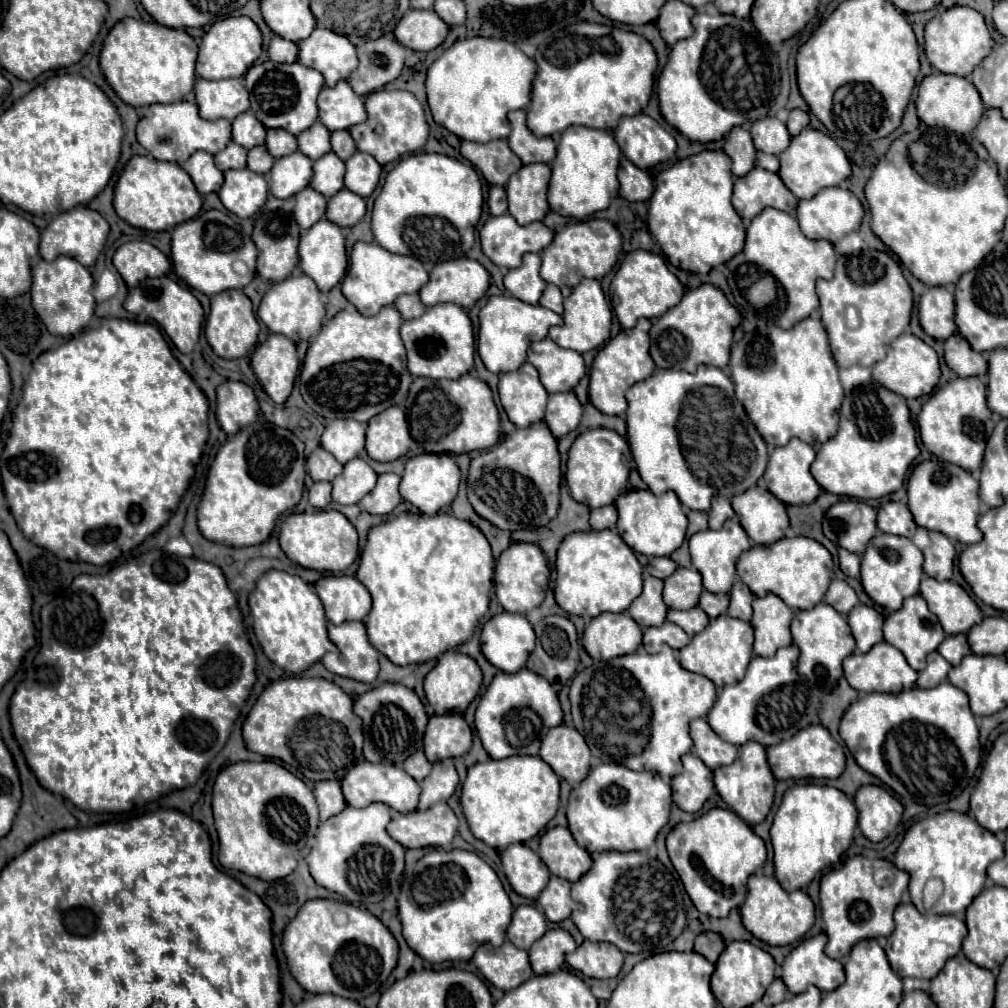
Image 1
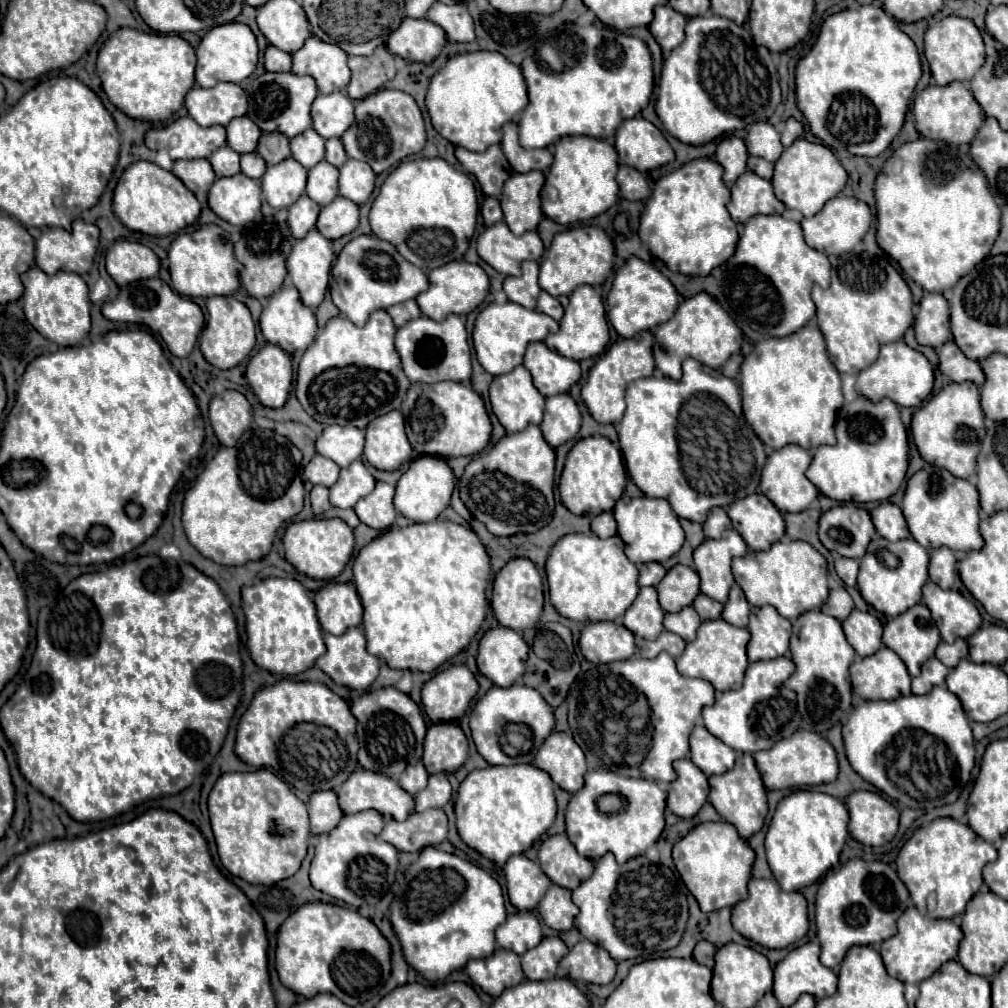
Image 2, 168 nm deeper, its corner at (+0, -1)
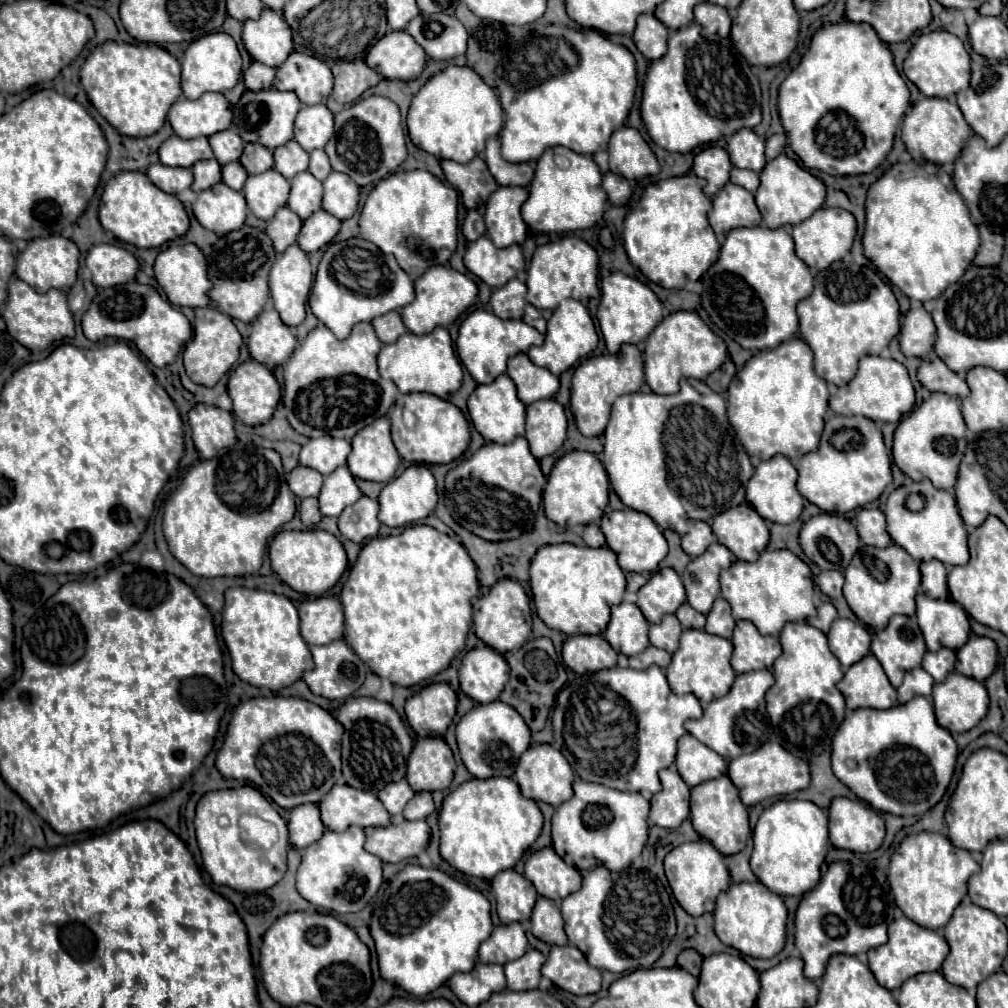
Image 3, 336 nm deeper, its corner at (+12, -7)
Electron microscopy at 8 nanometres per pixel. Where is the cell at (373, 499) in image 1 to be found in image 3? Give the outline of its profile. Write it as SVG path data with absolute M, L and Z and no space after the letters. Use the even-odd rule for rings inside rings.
M361 496L353 506L347 506L341 512L339 516L341 534L357 544L375 538L381 526L377 512L379 512L379 502L369 496Z

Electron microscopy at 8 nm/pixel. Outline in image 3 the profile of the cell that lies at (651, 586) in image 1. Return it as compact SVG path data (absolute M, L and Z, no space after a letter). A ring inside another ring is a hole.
M621 602L611 608L611 620L605 630L605 640L615 648L615 652L633 656L649 646L649 622L643 612L633 602Z

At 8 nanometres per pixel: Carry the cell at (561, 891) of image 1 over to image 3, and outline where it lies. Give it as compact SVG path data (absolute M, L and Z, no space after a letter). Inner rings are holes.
M539 896L533 908L531 916L531 932L539 940L555 946L565 946L567 944L567 934L565 934L565 922L559 910L559 902L551 898Z

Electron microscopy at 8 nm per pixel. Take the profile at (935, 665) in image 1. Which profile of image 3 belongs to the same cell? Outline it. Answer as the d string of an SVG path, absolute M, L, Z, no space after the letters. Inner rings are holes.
M921 666L919 668L913 668L911 672L907 672L903 684L897 688L899 692L899 702L905 704L907 700L911 700L913 696L921 694L921 696L931 696L931 688L933 688L933 676L927 674Z

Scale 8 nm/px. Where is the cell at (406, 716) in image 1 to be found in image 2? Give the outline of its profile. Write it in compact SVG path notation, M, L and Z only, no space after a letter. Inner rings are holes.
M379 688L355 698L351 702L351 712L357 718L357 738L361 744L359 764L365 770L399 778L407 766L421 760L427 726L419 706L407 694L395 688Z

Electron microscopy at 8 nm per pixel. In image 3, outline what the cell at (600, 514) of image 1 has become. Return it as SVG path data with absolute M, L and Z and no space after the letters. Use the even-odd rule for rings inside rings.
M587 524L583 526L583 532L581 532L581 538L587 546L591 548L599 548L599 546L605 546L605 536L601 532L601 528L597 524Z

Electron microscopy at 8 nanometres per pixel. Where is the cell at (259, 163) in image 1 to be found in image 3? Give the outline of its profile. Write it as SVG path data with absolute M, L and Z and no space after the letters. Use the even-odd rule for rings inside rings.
M231 162L231 164L225 164L223 166L223 182L229 186L229 188L235 188L235 190L243 190L243 184L247 180L247 170L239 164L239 162Z

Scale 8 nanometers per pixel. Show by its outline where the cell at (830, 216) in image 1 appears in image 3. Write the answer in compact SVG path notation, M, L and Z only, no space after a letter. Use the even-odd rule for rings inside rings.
M823 206L817 212L813 212L811 218L805 222L793 226L791 236L795 240L795 254L809 266L809 268L829 268L833 262L841 260L855 240L855 216L841 208L829 208Z

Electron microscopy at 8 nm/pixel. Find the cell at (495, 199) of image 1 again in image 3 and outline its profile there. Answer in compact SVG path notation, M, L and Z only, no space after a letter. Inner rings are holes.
M469 210L465 216L465 222L463 222L463 228L461 228L463 236L471 242L471 240L477 240L479 236L483 236L485 230L487 230L487 226L485 226L483 216L477 210Z

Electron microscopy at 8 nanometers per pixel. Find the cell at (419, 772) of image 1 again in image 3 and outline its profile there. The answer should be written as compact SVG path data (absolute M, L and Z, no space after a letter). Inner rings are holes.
M403 778L403 780L395 782L395 784L387 784L387 788L383 788L379 792L379 800L391 812L391 816L397 816L397 814L401 814L403 806L411 800L413 794L415 792L411 790L411 786L407 784L407 780Z

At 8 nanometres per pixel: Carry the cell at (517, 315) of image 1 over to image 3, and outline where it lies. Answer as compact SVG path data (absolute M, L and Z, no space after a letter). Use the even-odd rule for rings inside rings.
M487 310L471 312L463 320L459 328L459 338L455 342L459 360L469 370L469 374L477 384L489 384L499 374L505 374L509 356L527 352L531 346L539 346L539 344L543 344L543 334L533 326L525 324L523 320L503 320Z

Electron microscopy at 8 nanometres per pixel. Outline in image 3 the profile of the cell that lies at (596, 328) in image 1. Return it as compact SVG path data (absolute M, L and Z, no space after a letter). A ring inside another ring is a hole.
M563 300L555 310L553 316L547 322L547 334L545 334L545 342L541 346L533 346L527 356L531 358L533 364L547 368L551 372L555 372L557 376L565 370L569 370L571 366L575 366L581 358L585 358L589 352L593 352L597 348L597 332L595 332L595 324L587 312L587 308L579 302L579 300Z

